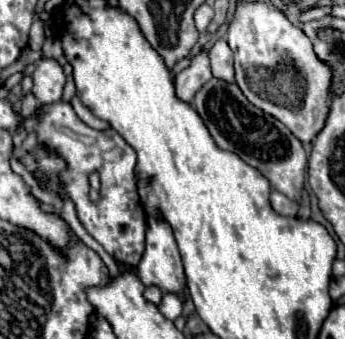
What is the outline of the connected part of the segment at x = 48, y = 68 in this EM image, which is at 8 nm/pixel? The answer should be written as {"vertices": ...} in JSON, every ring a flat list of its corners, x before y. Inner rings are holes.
{"vertices":[[42,58,32,74,32,80,34,80,32,92,42,104,52,104,62,98,66,76,56,60]]}

